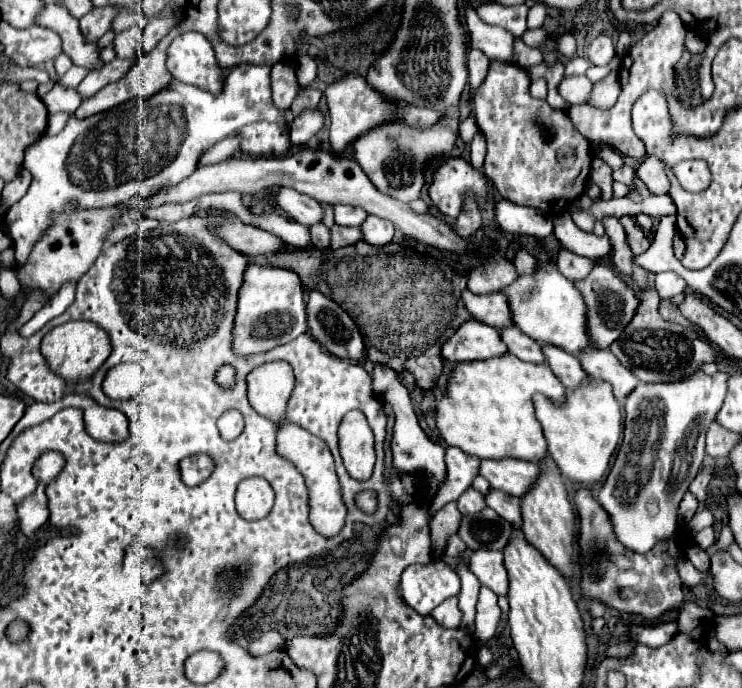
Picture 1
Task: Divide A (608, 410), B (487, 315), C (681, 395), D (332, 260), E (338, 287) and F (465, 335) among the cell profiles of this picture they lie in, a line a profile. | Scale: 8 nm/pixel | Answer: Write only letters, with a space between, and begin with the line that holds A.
A
B
C
D E
F

